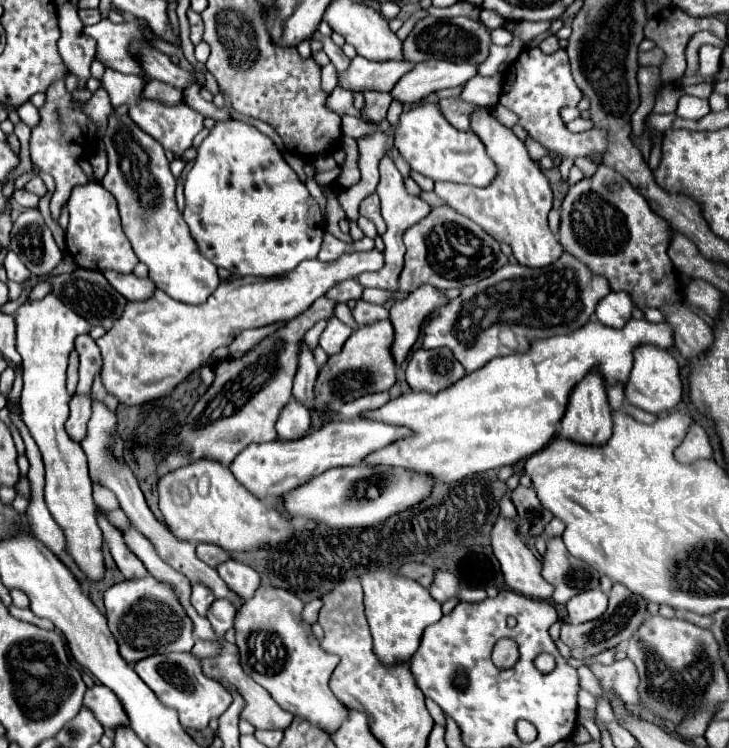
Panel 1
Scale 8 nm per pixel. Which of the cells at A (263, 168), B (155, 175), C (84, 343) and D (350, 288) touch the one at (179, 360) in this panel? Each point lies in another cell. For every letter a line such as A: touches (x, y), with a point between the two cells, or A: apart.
A: touches (277, 276)
B: touches (188, 302)
C: touches (101, 356)
D: touches (339, 282)

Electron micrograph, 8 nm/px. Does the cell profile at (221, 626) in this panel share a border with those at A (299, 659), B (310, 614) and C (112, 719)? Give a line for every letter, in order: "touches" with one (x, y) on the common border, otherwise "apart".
A: touches (234, 619)
B: apart
C: apart

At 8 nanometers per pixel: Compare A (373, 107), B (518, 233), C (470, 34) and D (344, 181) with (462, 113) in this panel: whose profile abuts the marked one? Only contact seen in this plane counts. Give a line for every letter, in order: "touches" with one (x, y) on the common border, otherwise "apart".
A: apart
B: touches (469, 118)
C: apart
D: apart

